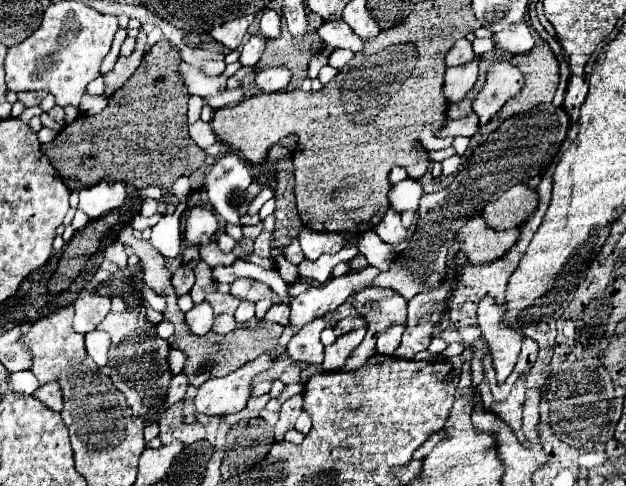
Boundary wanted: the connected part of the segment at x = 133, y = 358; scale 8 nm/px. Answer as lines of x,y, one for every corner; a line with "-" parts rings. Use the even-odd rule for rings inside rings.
124,312
124,314
109,313
100,324
98,330
105,330
112,336
112,346
108,352
108,368
112,384
126,396
128,406
132,408
136,418
154,420
162,418
162,400
164,388
168,388
172,374
166,366
166,354
170,344
160,340
156,334
156,326
148,322
146,316

